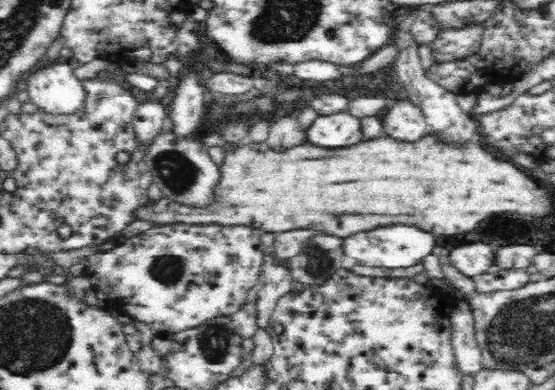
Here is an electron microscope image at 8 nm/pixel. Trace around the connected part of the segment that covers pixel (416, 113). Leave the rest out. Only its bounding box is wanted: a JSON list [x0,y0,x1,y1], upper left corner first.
[380,98,428,143]

